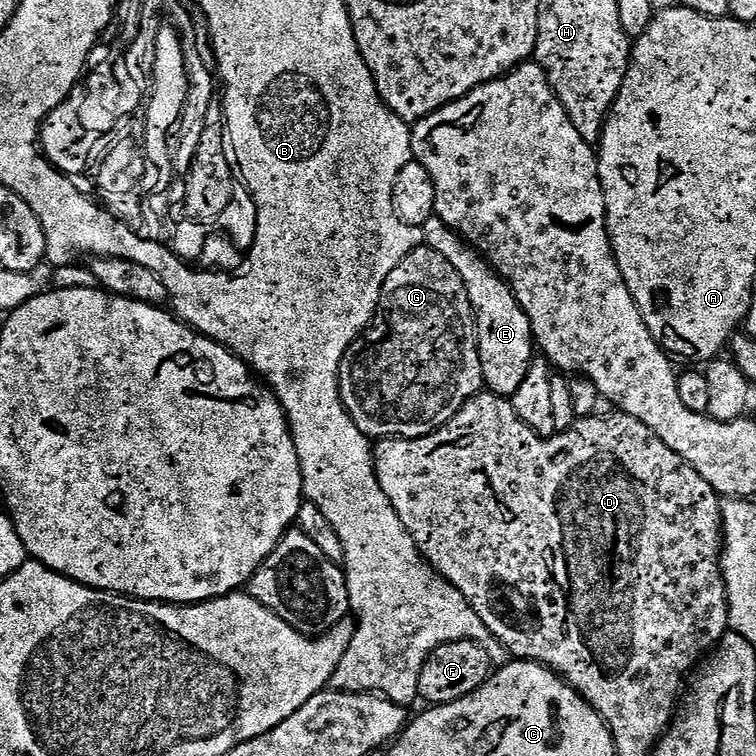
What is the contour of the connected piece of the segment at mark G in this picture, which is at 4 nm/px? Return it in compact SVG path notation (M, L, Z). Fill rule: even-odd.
M418 246L415 248L410 255L400 259L400 265L397 268L390 270L390 274L380 291L380 300L376 303L377 313L372 317L372 323L344 351L344 357L340 363L340 397L344 403L344 408L350 414L352 421L358 426L358 430L362 430L365 436L369 438L413 440L419 436L428 436L431 432L435 432L436 429L442 427L447 420L454 418L454 414L459 410L461 404L465 404L470 397L477 395L484 388L484 375L480 364L478 362L468 364L468 356L470 360L470 337L474 332L474 321L470 298L466 294L462 278L458 278L454 266L450 266L450 262L446 262L446 258L442 258L439 250L435 247L433 249L424 247Z

